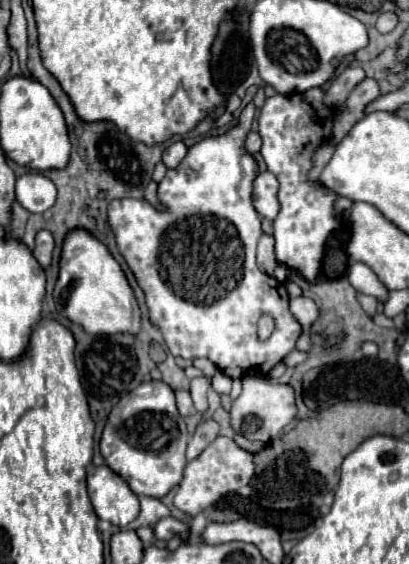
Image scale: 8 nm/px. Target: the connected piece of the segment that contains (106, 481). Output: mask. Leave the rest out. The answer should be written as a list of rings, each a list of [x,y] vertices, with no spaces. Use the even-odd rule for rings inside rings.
[[[107,465],[89,467],[87,489],[99,519],[117,527],[127,527],[139,515],[139,499],[129,485]]]

